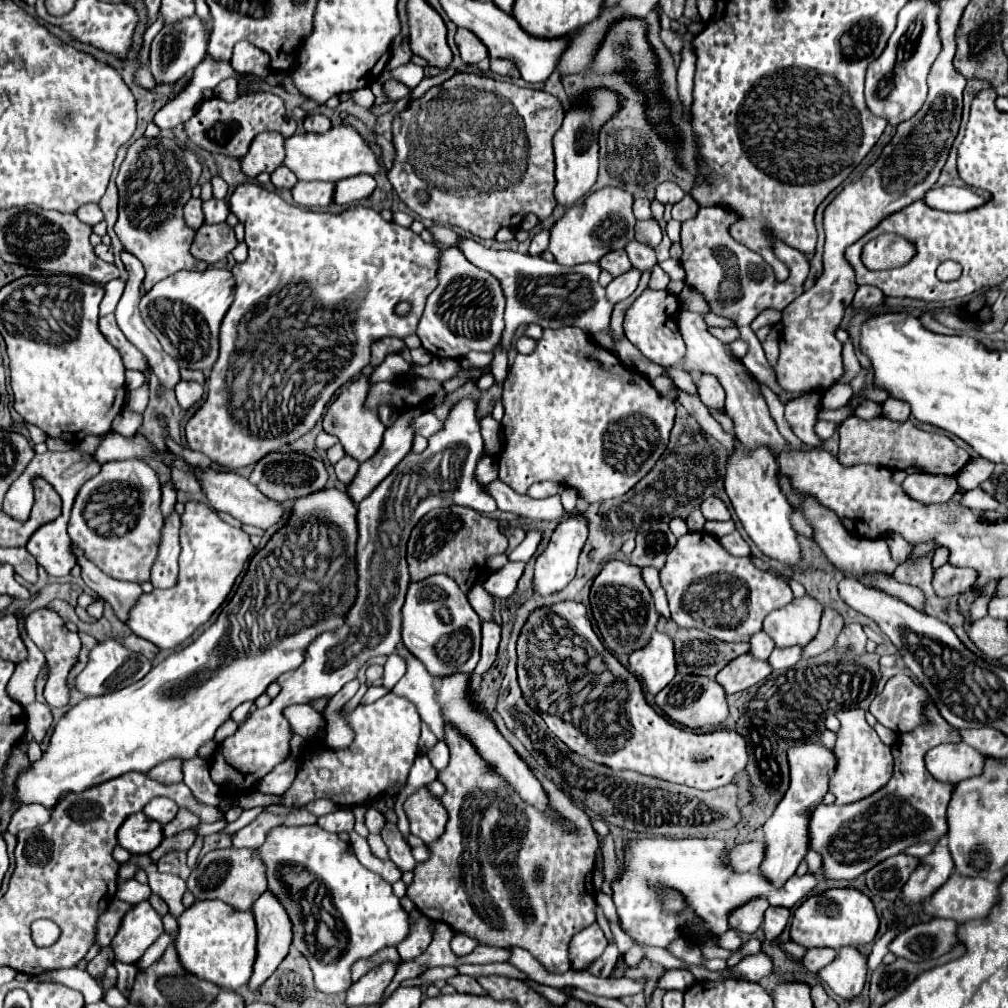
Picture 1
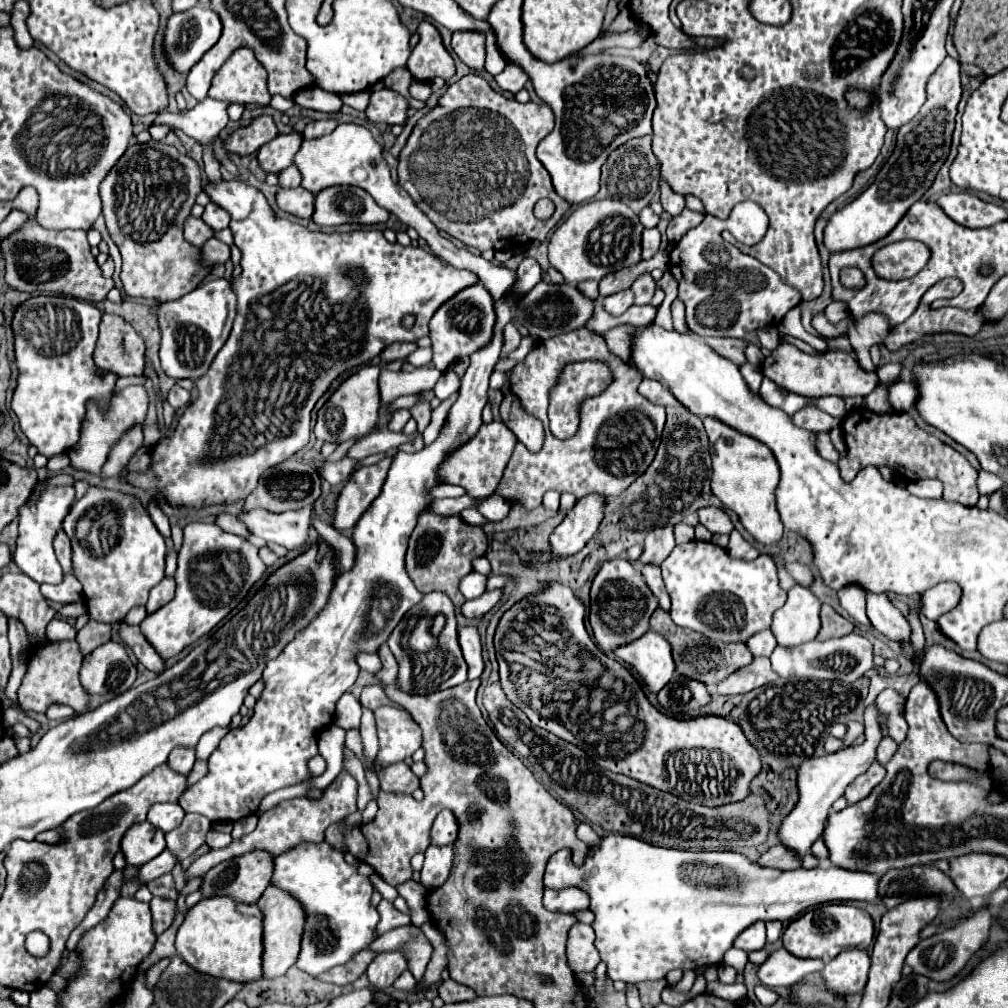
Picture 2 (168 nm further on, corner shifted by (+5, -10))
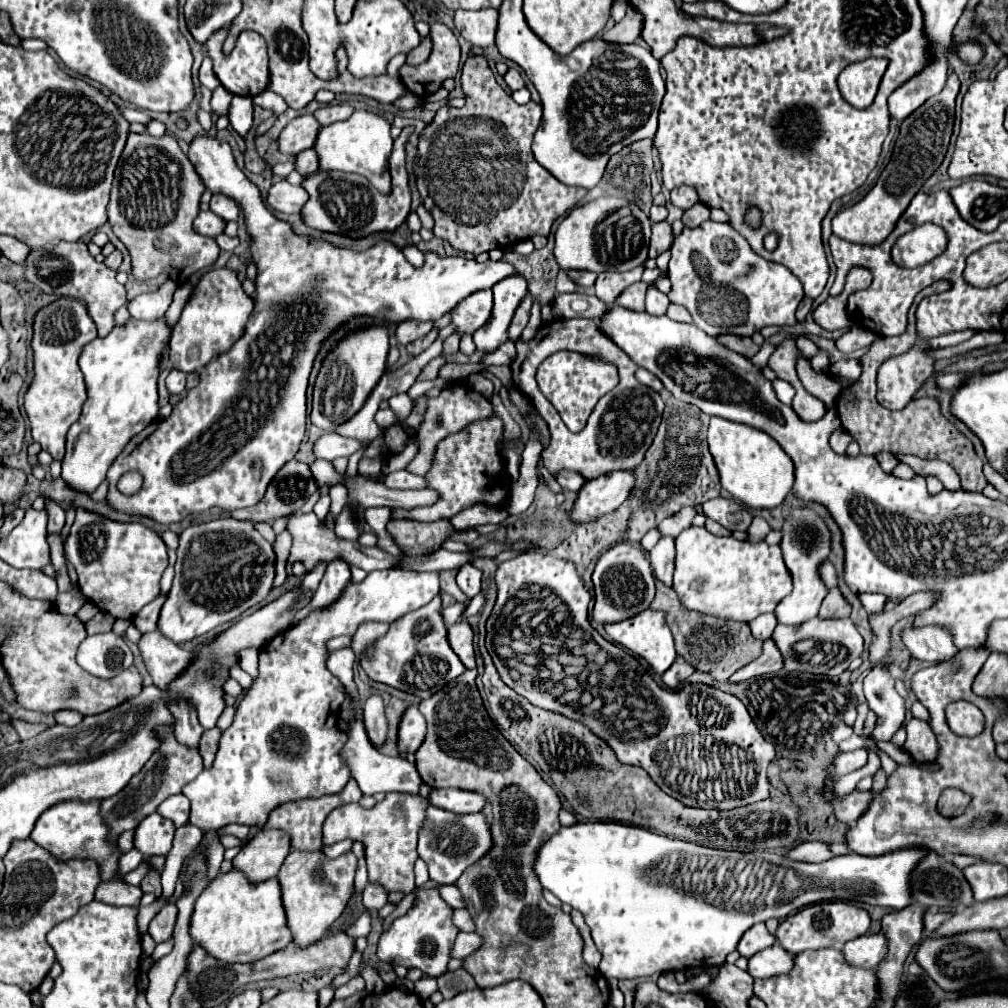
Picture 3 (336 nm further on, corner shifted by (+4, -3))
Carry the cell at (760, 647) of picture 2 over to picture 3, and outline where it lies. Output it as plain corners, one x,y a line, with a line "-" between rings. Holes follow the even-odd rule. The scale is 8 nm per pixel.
771,612
769,614
761,614
761,616
757,616
755,620
749,622
751,634
755,638
759,638
759,640
769,640
771,634
773,634
773,630
775,630
775,626
777,626
777,618

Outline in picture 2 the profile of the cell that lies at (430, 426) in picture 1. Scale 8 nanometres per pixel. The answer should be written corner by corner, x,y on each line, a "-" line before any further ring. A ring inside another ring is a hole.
386,427
382,431
374,431
370,435
366,435
364,439
358,439
348,451
346,451
346,457
350,459
364,459
368,455
374,455
374,453
382,453
382,451
388,451
392,447
400,447
402,443
410,441
412,437
404,435
404,433
392,433
388,431

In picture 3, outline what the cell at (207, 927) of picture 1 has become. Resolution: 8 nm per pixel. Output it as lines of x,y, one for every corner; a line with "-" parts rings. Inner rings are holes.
237,870
217,876
195,900
189,936
195,946
201,946
211,958
221,962
247,964
283,950
291,938
285,928
285,910
281,908
281,888
277,878
251,884

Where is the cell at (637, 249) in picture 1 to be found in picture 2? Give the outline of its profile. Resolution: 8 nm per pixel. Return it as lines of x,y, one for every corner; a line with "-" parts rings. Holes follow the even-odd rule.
642,275
636,279
636,283
632,285
632,291
636,295
636,305
650,305
652,297
654,297
654,279
650,275

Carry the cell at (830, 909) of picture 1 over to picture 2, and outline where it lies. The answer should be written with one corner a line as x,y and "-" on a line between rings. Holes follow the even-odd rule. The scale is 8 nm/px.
826,903
814,907
804,915
800,915
798,919
794,919
782,933
782,945
786,947
786,951
802,959
822,959
824,963
834,959
840,951
852,947
868,949
872,939
874,939
874,925
870,915
846,903

